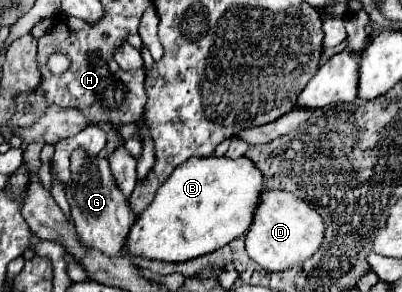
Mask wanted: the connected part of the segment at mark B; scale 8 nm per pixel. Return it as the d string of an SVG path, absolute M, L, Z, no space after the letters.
M192 157L172 171L152 203L136 217L124 249L134 257L164 263L182 263L222 249L248 231L260 193L262 173L250 159Z

